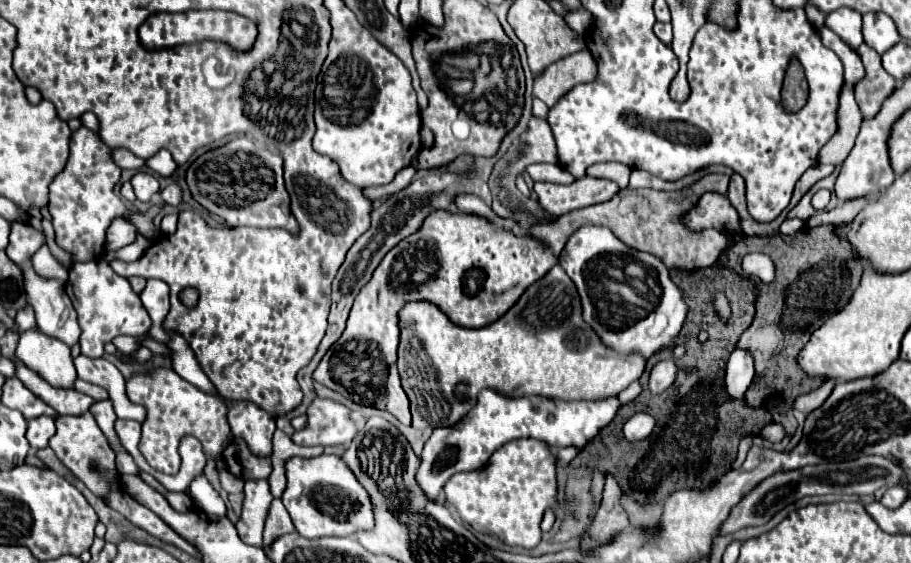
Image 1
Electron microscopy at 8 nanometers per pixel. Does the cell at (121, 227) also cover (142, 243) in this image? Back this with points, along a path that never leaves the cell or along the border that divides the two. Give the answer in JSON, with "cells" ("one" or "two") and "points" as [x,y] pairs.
{"cells":"two","points":[[105,251],[114,251],[117,249],[122,249],[123,247],[130,245],[132,242],[135,242],[138,239],[138,236],[141,235]]}

